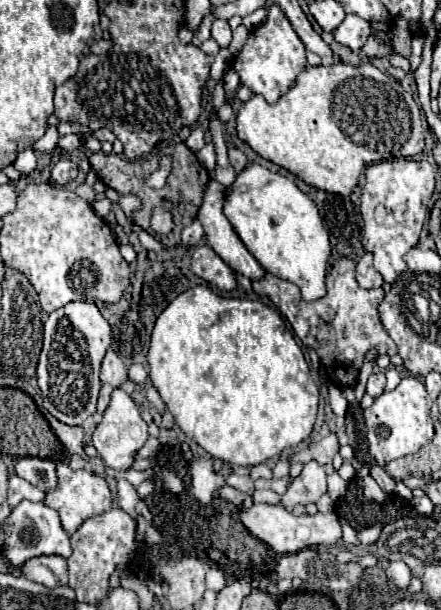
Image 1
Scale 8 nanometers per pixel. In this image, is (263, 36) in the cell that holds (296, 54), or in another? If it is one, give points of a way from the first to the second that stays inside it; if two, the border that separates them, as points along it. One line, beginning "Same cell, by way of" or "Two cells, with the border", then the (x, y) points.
Same cell, by way of (295, 55), (279, 37)

